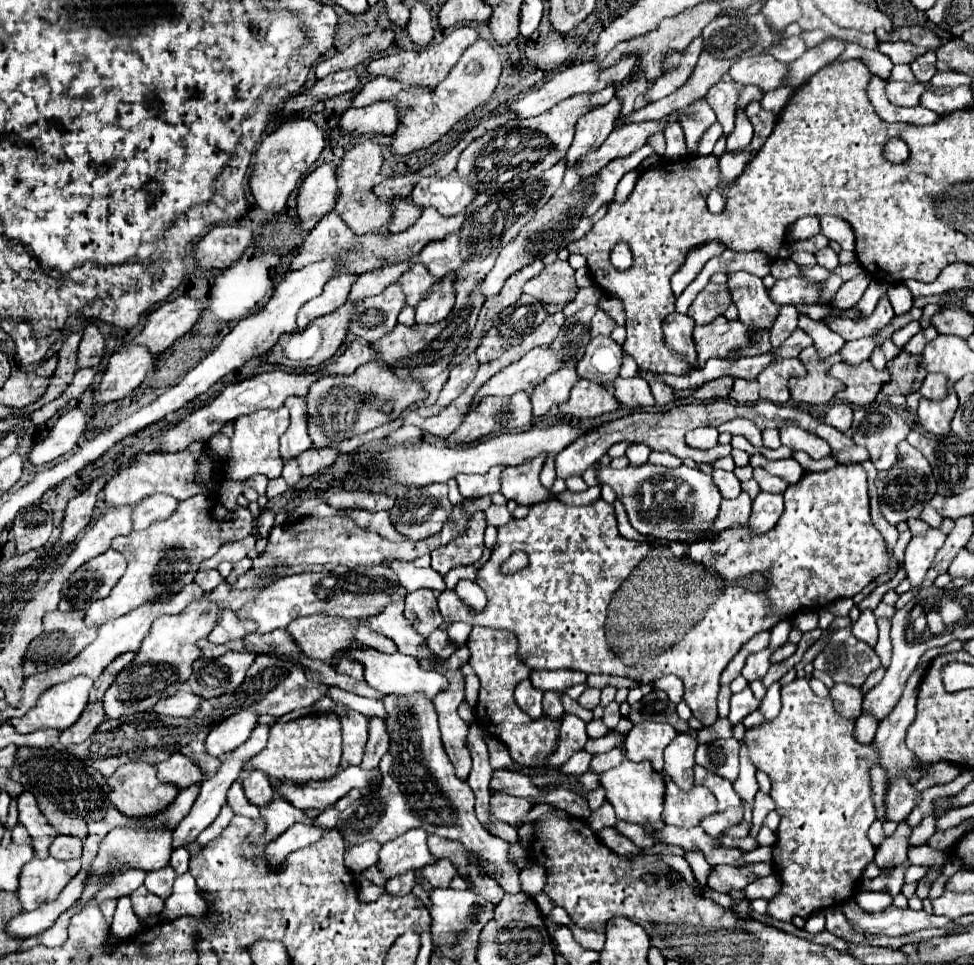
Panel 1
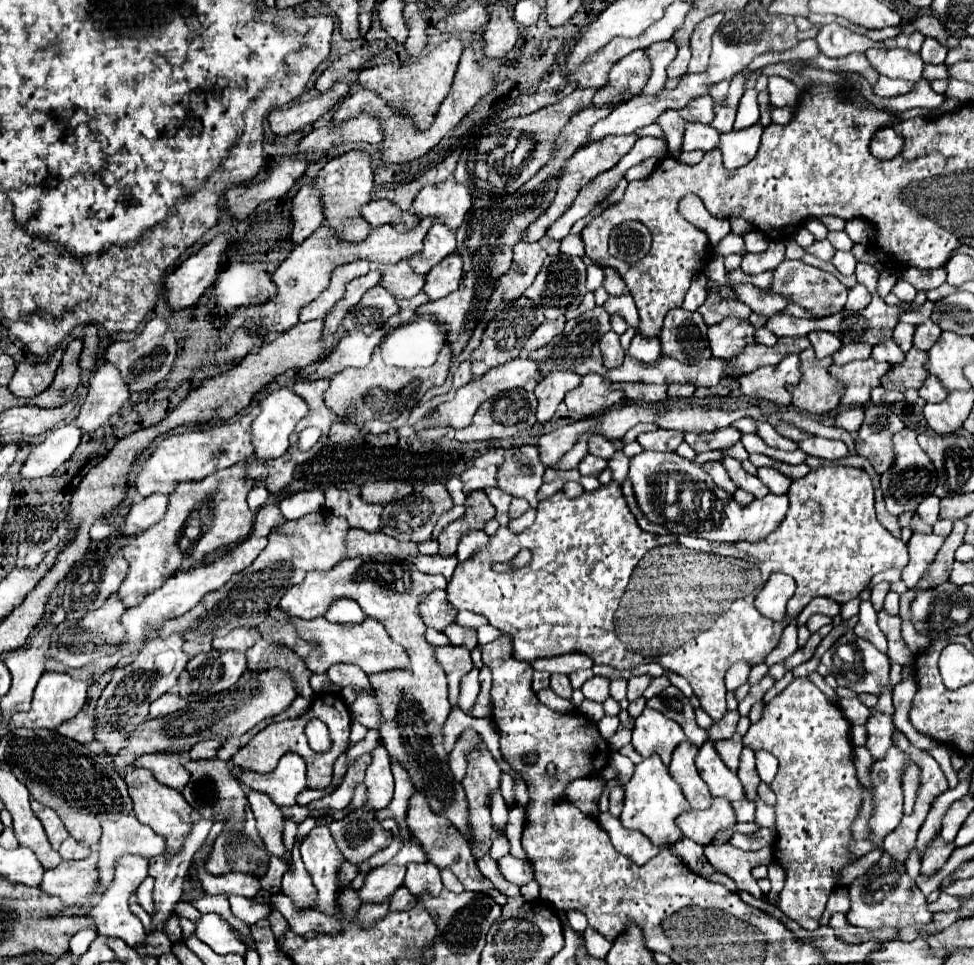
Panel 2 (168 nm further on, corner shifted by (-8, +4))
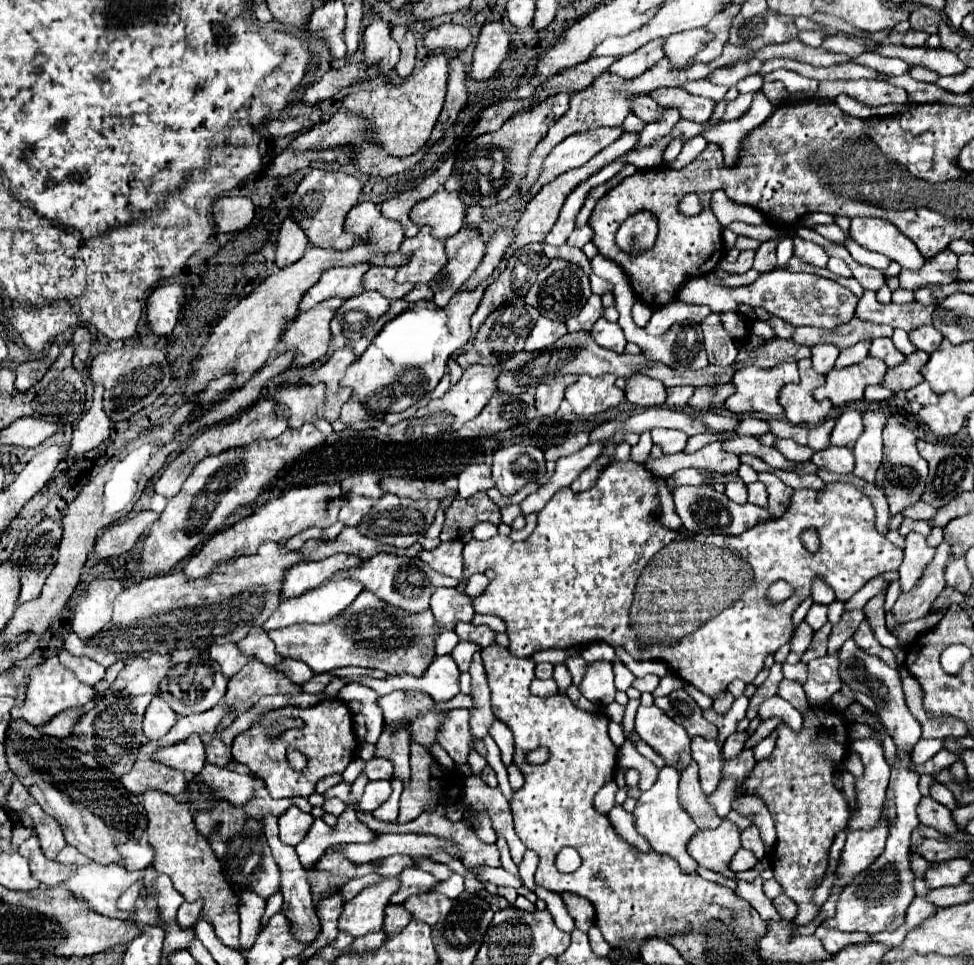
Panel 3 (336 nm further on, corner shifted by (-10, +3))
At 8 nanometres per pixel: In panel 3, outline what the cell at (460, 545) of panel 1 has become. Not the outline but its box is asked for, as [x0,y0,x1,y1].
[440,493,500,541]

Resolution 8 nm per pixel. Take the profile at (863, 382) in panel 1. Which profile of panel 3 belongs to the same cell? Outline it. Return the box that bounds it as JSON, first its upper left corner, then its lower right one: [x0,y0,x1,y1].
[812,357,886,405]

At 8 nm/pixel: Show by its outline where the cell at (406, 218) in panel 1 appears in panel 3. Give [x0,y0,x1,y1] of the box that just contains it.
[344,201,404,253]

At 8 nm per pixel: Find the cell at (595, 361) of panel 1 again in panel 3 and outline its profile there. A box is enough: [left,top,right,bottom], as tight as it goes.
[590,319,626,353]

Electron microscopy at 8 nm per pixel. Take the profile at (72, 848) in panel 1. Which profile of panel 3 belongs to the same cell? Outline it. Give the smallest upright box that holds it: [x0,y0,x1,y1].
[56,845,90,867]

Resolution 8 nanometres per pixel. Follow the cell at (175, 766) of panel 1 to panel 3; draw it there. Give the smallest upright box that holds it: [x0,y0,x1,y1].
[122,759,188,795]

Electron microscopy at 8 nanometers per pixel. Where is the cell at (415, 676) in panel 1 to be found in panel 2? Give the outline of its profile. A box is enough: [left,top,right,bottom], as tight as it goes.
[294,618,410,674]

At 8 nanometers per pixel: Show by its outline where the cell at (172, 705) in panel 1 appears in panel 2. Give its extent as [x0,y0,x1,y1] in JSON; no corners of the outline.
[150,692,188,718]

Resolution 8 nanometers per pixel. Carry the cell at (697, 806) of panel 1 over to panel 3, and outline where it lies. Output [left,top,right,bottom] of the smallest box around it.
[688,819,740,879]

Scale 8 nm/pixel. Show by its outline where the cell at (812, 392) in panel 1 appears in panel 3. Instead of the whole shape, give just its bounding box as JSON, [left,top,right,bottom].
[780,359,832,425]

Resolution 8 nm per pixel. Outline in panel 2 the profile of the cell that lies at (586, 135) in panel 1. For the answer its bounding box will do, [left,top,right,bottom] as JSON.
[594,52,650,106]

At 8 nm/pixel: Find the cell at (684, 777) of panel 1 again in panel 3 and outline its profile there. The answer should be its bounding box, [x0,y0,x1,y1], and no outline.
[678,763,722,831]

